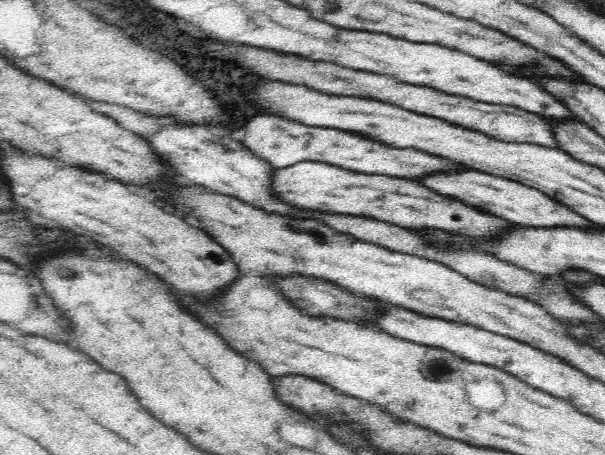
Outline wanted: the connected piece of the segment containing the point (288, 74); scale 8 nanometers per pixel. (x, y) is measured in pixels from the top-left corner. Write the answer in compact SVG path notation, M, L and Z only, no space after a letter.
M208 44L204 47L210 50L209 56L219 56L224 60L240 62L242 66L252 68L254 72L262 74L270 80L280 80L296 86L308 86L310 90L320 90L324 94L336 94L336 96L352 96L352 98L376 98L378 102L392 102L392 106L400 106L404 110L412 110L414 114L424 114L430 118L440 118L452 126L464 126L464 130L476 130L484 132L490 138L502 140L502 142L528 142L536 146L548 146L552 150L558 150L558 142L554 138L554 132L550 128L548 120L542 120L540 115L524 112L512 106L484 104L484 102L472 102L468 98L448 96L430 88L418 88L408 86L402 82L396 82L394 78L380 76L380 74L366 74L358 70L346 70L328 62L310 62L300 58L284 58L276 56L274 52L256 50L250 46L224 46L224 44Z

